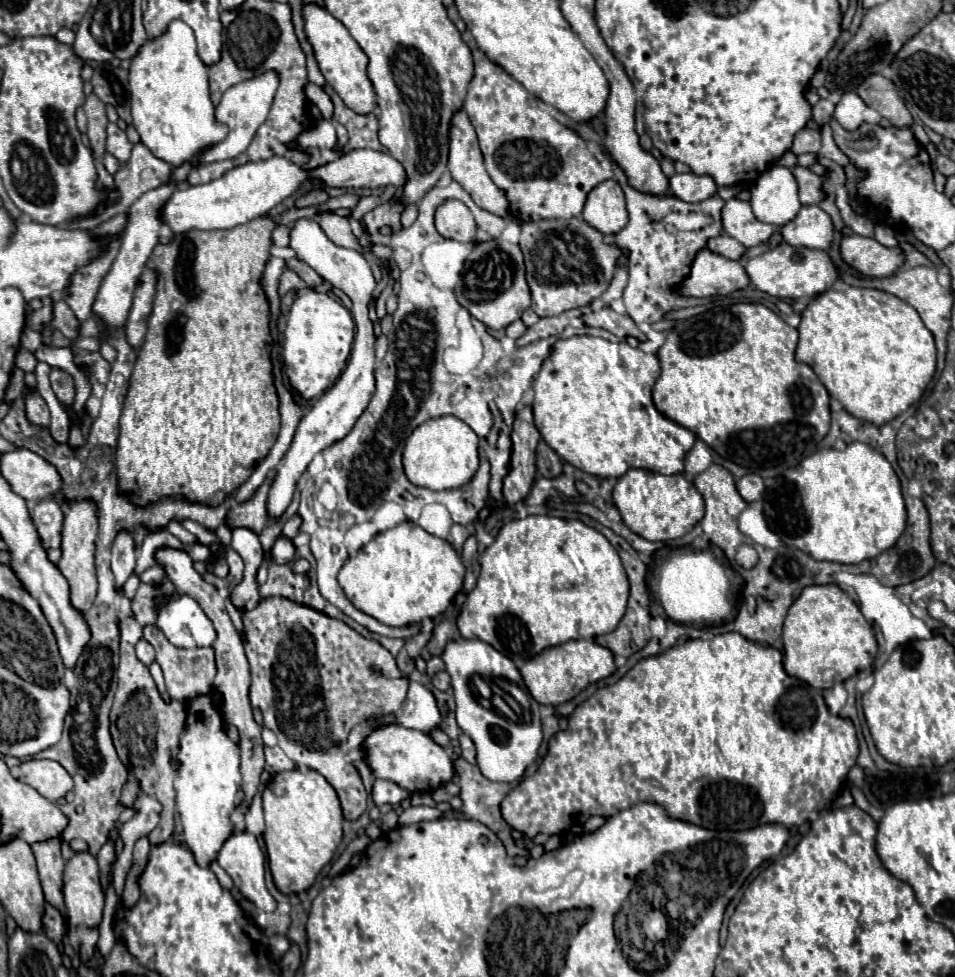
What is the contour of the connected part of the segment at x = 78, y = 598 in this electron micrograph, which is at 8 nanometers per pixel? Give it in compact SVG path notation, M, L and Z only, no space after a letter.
M74 502L64 510L64 530L62 530L62 558L58 560L58 570L70 584L72 606L80 612L88 612L96 598L96 568L94 568L94 540L98 532L96 506L92 502Z

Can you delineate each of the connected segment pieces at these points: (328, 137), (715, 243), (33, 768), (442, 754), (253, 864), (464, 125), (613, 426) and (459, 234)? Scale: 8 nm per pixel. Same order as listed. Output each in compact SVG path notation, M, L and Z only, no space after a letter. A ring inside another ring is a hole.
M320 120L314 128L306 130L298 138L300 148L328 148L328 150L334 150L336 144L338 144L338 136L336 136L334 124L328 122L328 120Z
M720 234L720 236L716 236L716 238L710 238L706 248L708 248L710 252L720 254L720 256L730 258L730 260L740 260L740 256L744 254L744 246L740 246L734 238L730 238L730 236L726 236L726 234Z
M28 760L12 768L12 776L38 790L50 802L62 800L72 788L72 776L54 760Z
M378 724L368 738L364 738L366 764L370 766L374 778L384 778L398 784L404 790L424 790L438 788L440 784L450 782L454 766L442 746L438 746L428 734L420 730L410 730L404 726L384 726Z
M234 832L220 848L216 860L246 900L254 902L262 910L276 908L276 902L264 884L266 860L254 834Z
M456 110L450 122L450 156L448 156L448 170L452 174L452 178L472 196L472 200L476 202L476 206L502 216L502 218L512 218L508 214L508 202L504 198L504 192L496 188L496 184L490 180L490 176L486 174L484 168L484 160L482 160L482 152L478 148L478 140L476 140L476 132L466 116L464 110Z
M574 336L574 338L566 338L566 340L558 340L554 344L552 354L546 358L546 362L542 364L542 370L536 374L534 378L534 424L540 430L542 439L546 440L546 444L556 450L556 454L560 458L564 458L568 464L576 466L578 470L592 474L592 476L600 476L600 478L620 478L626 470L630 468L642 468L642 470L650 470L650 472L658 472L658 474L682 474L684 472L684 460L686 454L692 450L696 436L690 430L684 430L680 424L672 422L670 418L666 418L664 414L660 414L652 402L652 388L654 382L660 376L660 362L654 354L644 354L638 348L628 346L624 340L622 342L608 342L604 338L594 338L594 336Z
M448 200L436 208L436 230L444 238L470 244L476 236L476 222L462 202Z

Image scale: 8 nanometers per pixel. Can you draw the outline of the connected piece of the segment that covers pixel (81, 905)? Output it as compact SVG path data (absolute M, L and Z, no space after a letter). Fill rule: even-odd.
M76 852L64 870L64 904L70 924L98 926L104 908L98 864L90 852Z

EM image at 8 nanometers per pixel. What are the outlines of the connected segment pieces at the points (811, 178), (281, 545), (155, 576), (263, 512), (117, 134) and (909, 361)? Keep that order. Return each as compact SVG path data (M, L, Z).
M796 166L794 168L794 176L796 176L796 182L798 182L798 196L800 196L800 202L802 204L818 204L822 200L822 184L820 184L820 178L810 172L808 168L800 168Z
M278 538L272 546L272 552L270 552L270 558L272 562L276 564L288 564L294 560L294 546L292 546L292 540L288 538Z
M156 565L145 570L142 574L139 575L139 577L141 582L150 583L160 580L164 575L164 570L162 570L162 568L159 565Z
M266 480L260 490L248 498L248 502L238 504L236 508L230 508L228 518L230 518L230 526L246 526L254 532L262 532L262 528L272 524L272 518L268 518L268 508L266 508L266 498L268 498L268 486L270 480Z
M108 124L106 128L108 132L108 140L106 140L106 150L124 166L130 158L130 150L132 150L132 144L128 142L124 130L120 130L116 124Z
M848 286L844 290L822 292L802 312L798 332L796 360L808 364L816 372L828 394L836 398L848 414L876 426L894 420L910 404L918 402L936 372L936 346L932 332L922 324L912 306L882 290Z

